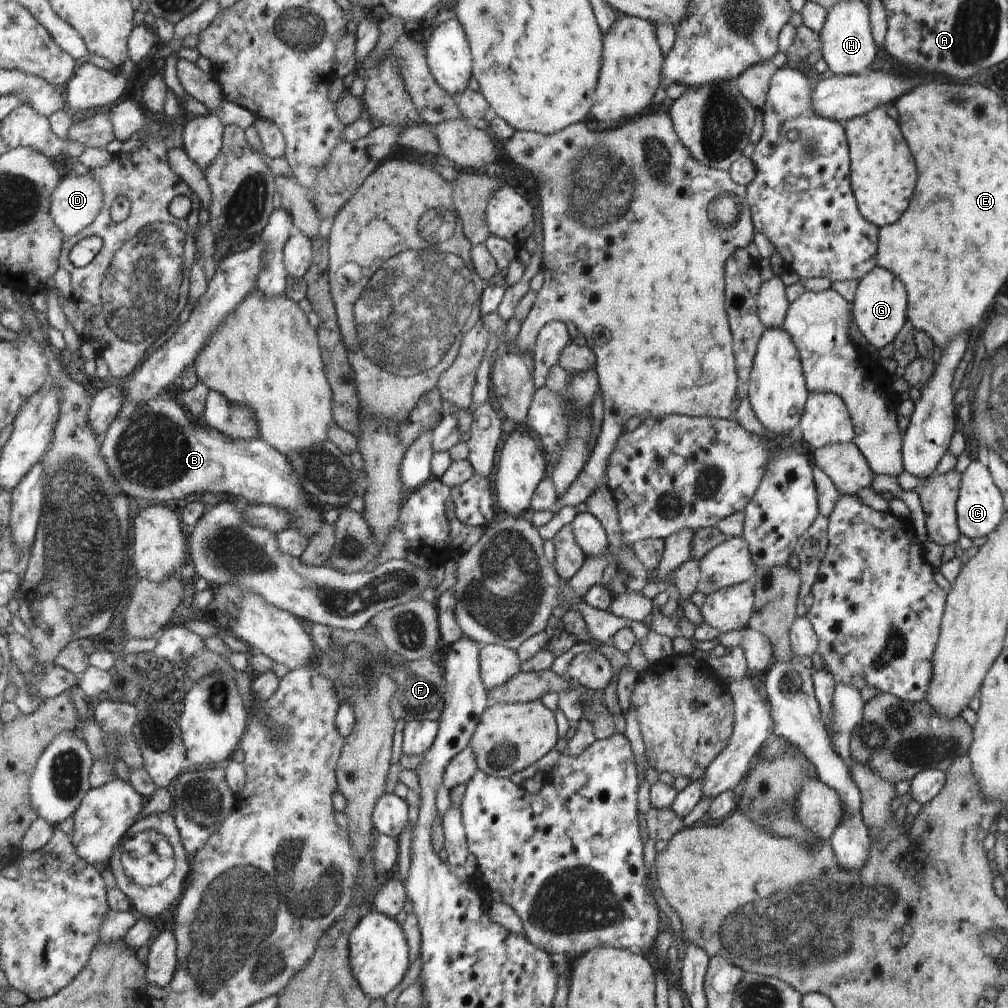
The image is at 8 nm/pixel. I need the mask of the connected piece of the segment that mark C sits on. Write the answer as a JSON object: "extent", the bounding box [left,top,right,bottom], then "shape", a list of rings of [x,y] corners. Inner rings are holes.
{"extent":[956,460,1004,539],"shape":[[[973,460],[962,472],[962,484],[958,490],[958,500],[956,500],[956,524],[961,534],[971,539],[990,534],[1004,518],[1002,494],[1000,494],[1000,488],[996,488],[997,483],[993,481],[993,476],[990,476],[988,469],[988,466],[980,464],[980,460]]]}

